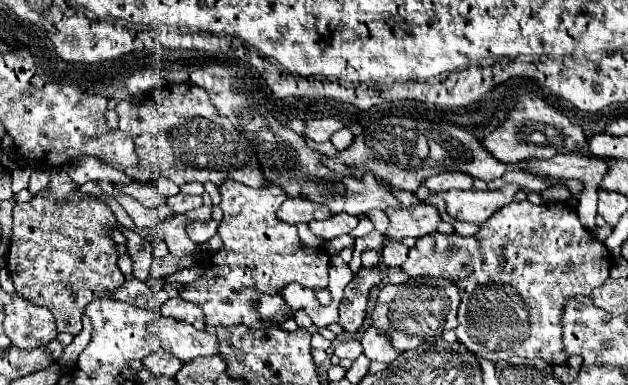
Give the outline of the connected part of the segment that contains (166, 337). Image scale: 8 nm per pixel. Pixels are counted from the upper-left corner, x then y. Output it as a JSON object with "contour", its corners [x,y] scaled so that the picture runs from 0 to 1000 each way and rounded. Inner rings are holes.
{"contour":[[[255,821],[245,836],[245,862],[255,873],[258,904],[268,909],[274,925],[287,930],[290,945],[299,945],[318,925],[350,919],[347,878],[341,868],[315,862],[296,836]]]}

